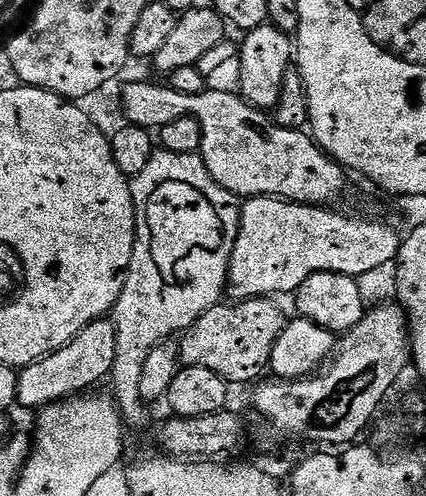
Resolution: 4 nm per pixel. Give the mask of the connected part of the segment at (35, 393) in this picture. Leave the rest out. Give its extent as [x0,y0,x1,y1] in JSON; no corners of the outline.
[17,318,116,410]

